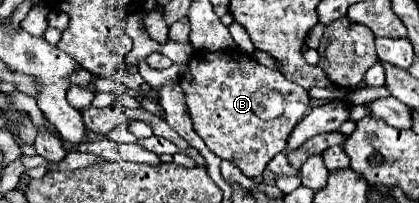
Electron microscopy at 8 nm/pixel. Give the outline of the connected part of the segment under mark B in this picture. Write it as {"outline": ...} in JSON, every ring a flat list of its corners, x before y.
{"outline":[[239,50,195,52,187,64,187,72,179,80,179,86,185,92,193,128,203,138,207,148,215,156,233,162,249,178,263,174,267,160,273,160,287,146,287,136,309,110,309,94,303,92,299,84,289,82,279,70,259,64,253,56,247,56]]}

